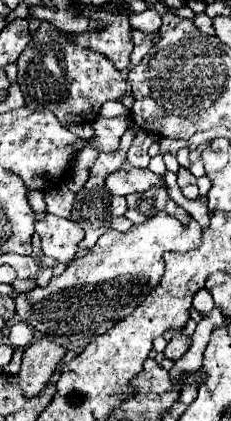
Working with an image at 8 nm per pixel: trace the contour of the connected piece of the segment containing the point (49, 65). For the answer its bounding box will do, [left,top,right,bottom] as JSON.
[16,22,128,126]

